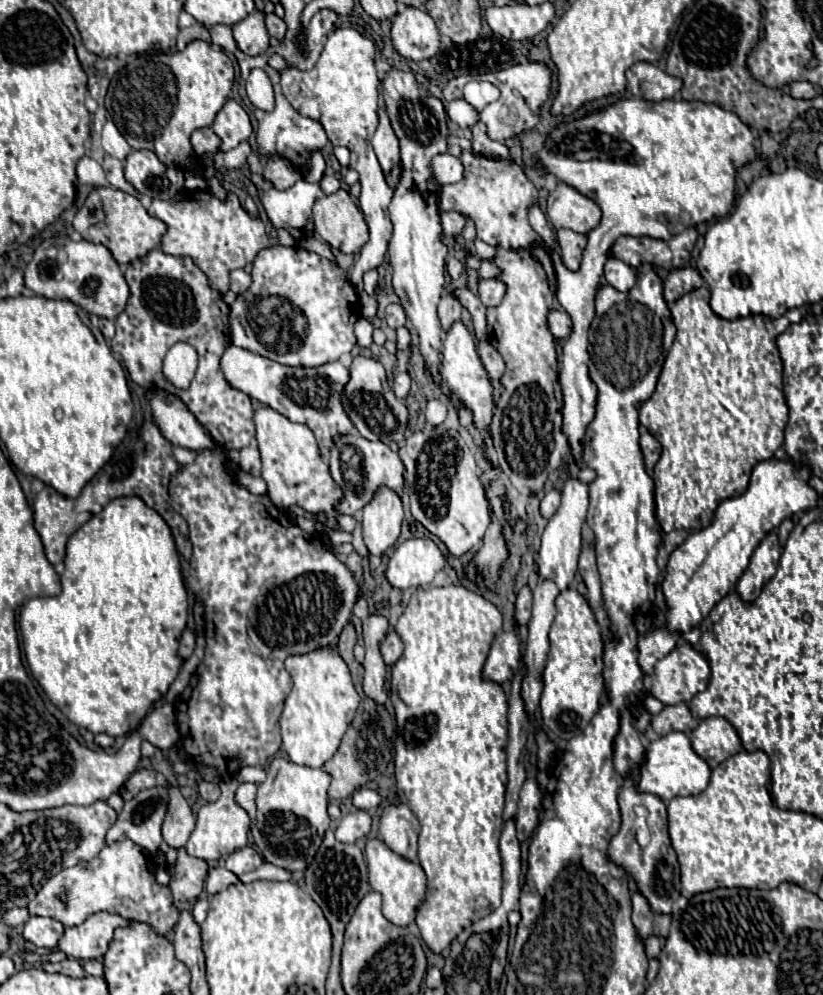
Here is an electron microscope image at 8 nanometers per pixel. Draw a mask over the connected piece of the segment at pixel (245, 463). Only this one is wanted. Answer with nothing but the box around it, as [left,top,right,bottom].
[239,444,261,476]

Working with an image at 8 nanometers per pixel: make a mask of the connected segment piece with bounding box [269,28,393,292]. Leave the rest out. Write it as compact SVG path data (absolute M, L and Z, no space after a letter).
M339 28L331 32L317 64L309 72L303 72L287 64L285 58L277 54L269 58L269 66L281 72L281 88L285 98L291 102L291 106L301 116L319 120L333 146L337 144L347 146L351 150L349 166L357 170L361 176L359 178L361 180L359 206L369 226L369 242L361 248L359 258L355 260L353 272L349 276L349 282L355 286L357 292L363 292L363 274L367 270L377 270L385 262L387 244L393 232L393 224L387 212L393 190L385 184L383 170L371 148L371 136L375 134L375 128L377 128L377 100L379 100L377 96L379 78L377 78L373 58L375 58L373 42L361 36L353 28Z

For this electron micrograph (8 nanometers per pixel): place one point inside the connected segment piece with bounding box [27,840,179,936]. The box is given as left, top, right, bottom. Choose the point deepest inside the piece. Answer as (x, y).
(118, 880)

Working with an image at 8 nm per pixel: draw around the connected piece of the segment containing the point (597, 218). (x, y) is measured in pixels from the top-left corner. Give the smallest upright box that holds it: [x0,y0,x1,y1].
[547,182,601,234]

